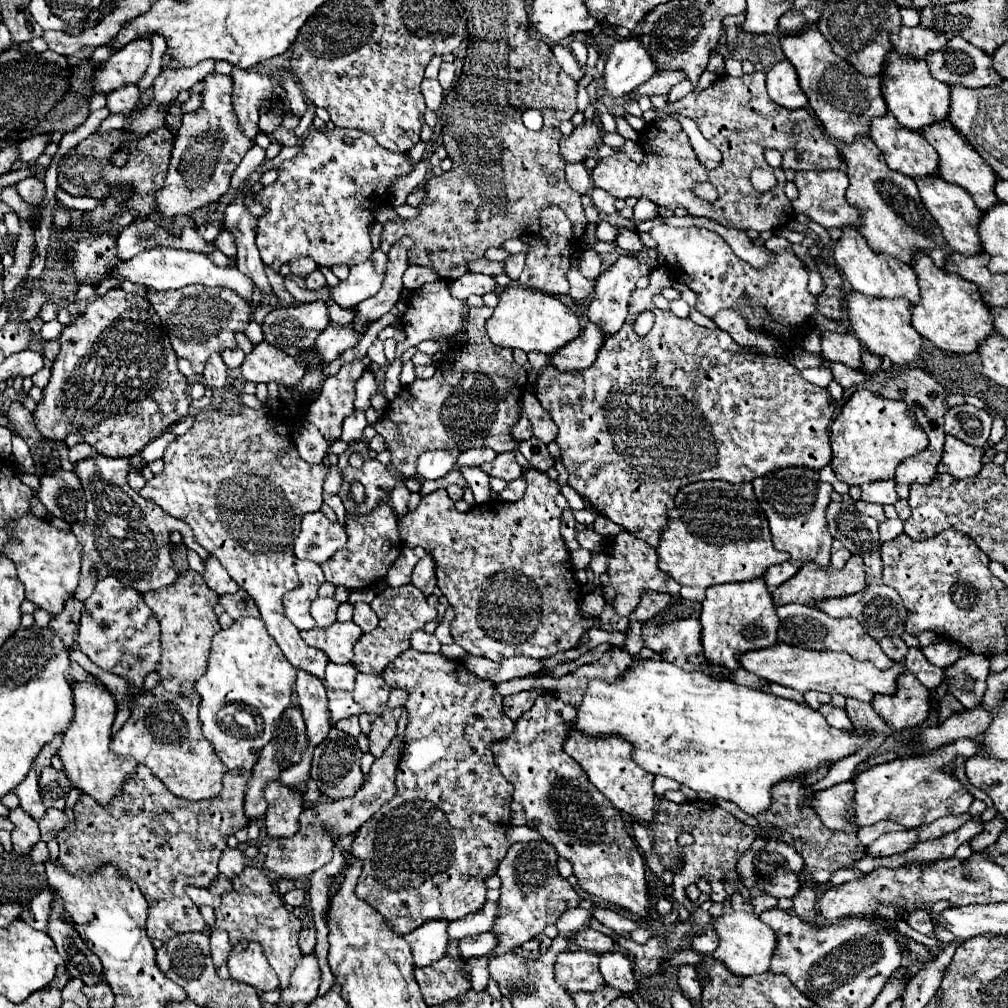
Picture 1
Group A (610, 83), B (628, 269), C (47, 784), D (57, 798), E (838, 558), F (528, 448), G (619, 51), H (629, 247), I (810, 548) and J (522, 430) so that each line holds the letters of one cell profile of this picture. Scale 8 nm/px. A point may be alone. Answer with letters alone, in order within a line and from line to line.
A G
B
C D
E
F
H
I
J

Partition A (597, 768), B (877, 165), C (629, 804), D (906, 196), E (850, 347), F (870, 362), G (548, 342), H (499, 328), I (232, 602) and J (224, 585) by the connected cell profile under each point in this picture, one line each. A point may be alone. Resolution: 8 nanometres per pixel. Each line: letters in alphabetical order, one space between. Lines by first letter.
A C
B D
E
F
G H
I
J

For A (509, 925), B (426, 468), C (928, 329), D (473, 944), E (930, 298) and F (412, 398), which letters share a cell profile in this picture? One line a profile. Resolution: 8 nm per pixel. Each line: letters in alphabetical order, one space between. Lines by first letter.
A
B
C E
D
F

